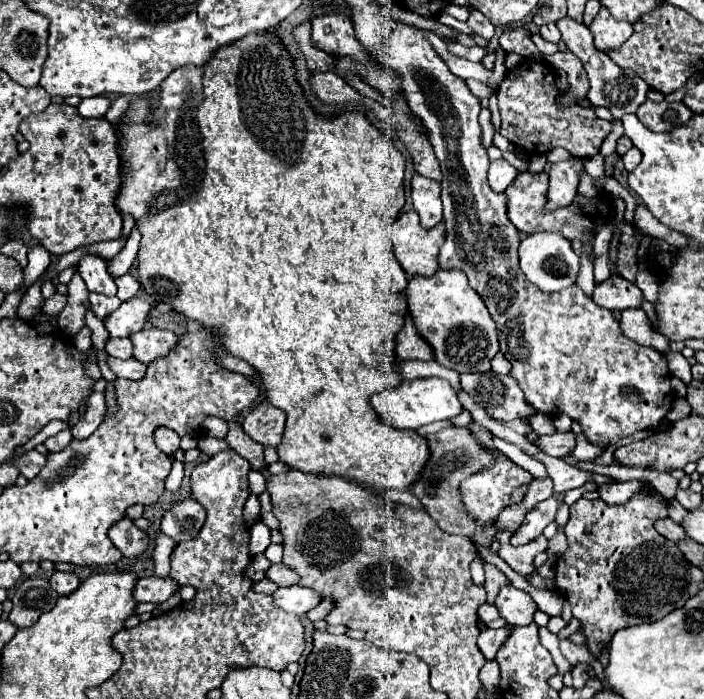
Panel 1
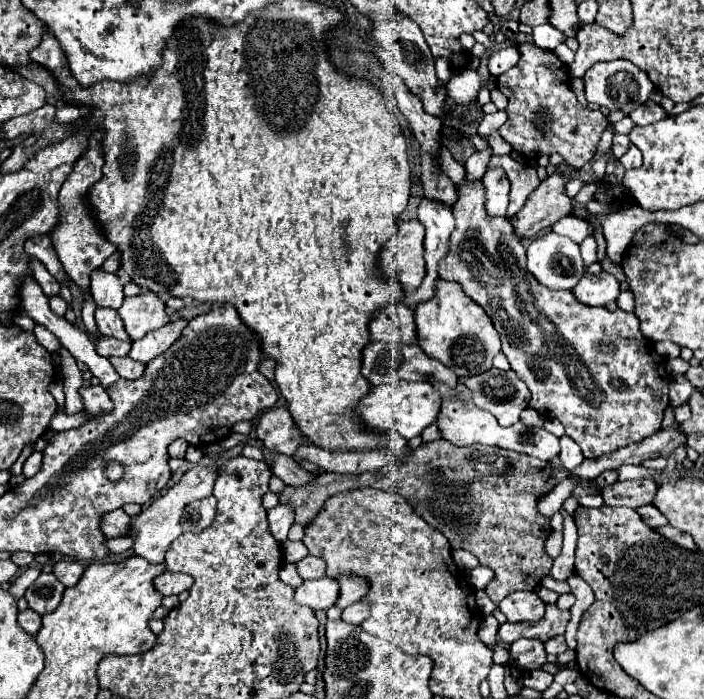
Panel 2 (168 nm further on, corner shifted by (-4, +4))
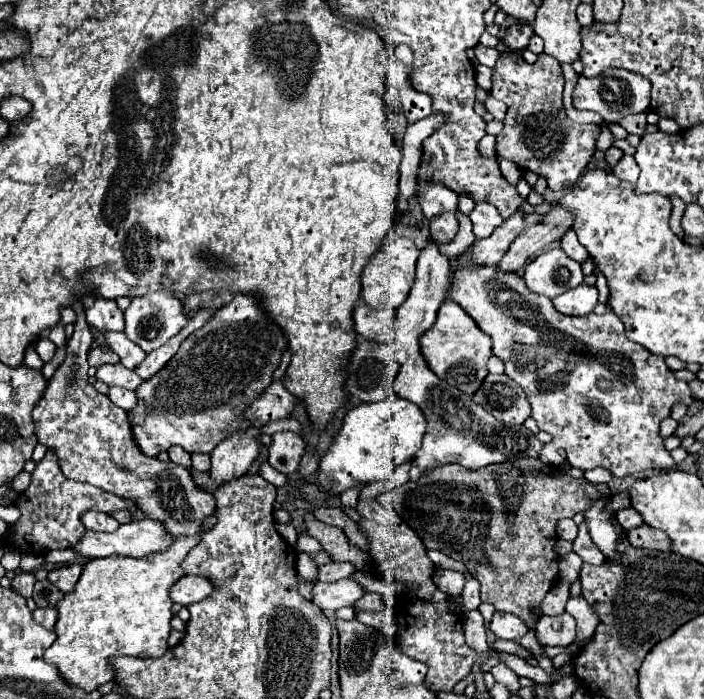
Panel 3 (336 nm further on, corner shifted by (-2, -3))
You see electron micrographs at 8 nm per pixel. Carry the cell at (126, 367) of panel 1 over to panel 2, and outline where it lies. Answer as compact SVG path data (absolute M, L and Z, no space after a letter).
M111 357L109 359L113 369L123 377L123 379L139 379L145 371L143 363L135 363L131 357Z

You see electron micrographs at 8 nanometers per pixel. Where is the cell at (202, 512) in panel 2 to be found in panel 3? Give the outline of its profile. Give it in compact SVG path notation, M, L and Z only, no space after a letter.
M75 298L71 308L75 310L77 320L75 332L67 340L67 356L55 370L43 398L33 410L35 434L39 442L57 452L61 470L67 478L93 484L123 498L133 498L137 508L141 508L149 518L155 516L163 520L173 536L201 534L205 518L215 512L213 494L199 490L193 484L187 468L173 462L161 462L139 452L133 442L125 410L113 406L105 394L95 392L87 382L87 352L93 334L85 320L85 308L79 298Z

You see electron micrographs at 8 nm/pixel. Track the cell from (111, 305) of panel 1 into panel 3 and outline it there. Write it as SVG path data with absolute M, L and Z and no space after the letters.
M105 332L105 342L119 354L121 364L129 366L131 370L145 358L145 352L137 344L133 344L123 332Z

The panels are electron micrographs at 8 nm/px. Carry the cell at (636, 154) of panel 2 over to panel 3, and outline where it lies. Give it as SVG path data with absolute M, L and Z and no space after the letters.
M623 156L617 162L617 166L613 168L613 174L617 174L617 178L621 178L625 182L635 184L637 178L639 178L639 166L637 166L637 162L635 162L633 156Z

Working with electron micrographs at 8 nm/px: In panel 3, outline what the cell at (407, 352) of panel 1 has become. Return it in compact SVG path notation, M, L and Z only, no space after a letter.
M365 304L357 306L353 312L355 332L361 334L365 340L391 340L391 324L393 324L395 312L393 310L373 310Z

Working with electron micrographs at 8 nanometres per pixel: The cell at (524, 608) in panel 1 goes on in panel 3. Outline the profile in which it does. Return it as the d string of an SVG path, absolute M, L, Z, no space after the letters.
M495 612L491 620L491 630L505 640L519 640L527 634L525 622L521 622L521 618L517 618L515 614L507 614L507 612Z

